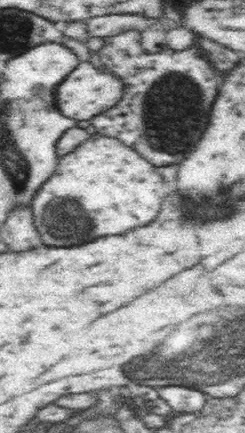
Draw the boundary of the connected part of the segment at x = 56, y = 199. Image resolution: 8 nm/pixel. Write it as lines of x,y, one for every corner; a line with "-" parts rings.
100,134
92,135
86,144
78,146
68,156
62,156
55,172
56,174
51,174
52,178
48,178
36,190
30,202
35,213
35,224
40,226
39,233
44,234
44,242
48,246
68,246
68,242
92,242
100,236
120,236
134,228
146,226
156,220
162,198
166,194
166,186
150,162
146,162
138,152
122,142

